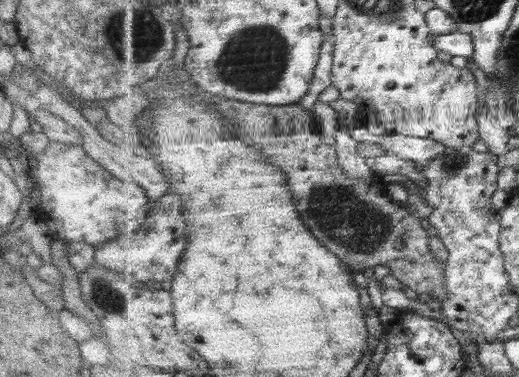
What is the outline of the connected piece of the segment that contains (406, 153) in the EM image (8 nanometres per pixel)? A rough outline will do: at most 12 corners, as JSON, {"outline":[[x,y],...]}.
{"outline":[[395,134],[371,136],[398,158],[425,165],[449,146]]}

